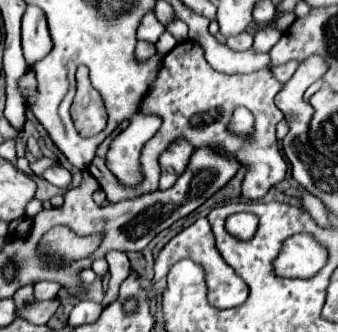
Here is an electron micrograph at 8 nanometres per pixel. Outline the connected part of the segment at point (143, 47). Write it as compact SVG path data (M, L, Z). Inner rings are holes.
M138 42L138 46L136 46L136 58L138 58L138 62L144 62L144 60L152 58L154 54L156 54L154 44L150 44L150 42Z

